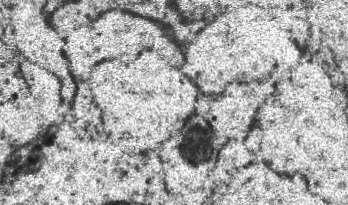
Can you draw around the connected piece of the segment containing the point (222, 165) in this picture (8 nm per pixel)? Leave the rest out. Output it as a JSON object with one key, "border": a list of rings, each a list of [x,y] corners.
{"border":[[[230,140],[220,148],[218,162],[216,162],[216,174],[222,182],[228,182],[232,172],[250,164],[254,160],[254,152],[250,152],[242,142]]]}

